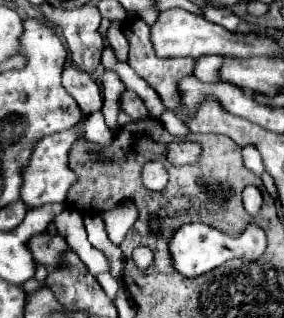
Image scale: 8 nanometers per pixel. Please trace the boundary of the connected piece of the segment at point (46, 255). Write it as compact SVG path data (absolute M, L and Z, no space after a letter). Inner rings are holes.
M46 233L46 235L34 237L30 241L30 249L34 253L34 259L40 265L44 265L46 269L56 269L62 265L62 255L68 249L68 245L62 237L58 237L58 235L52 237L50 233Z

